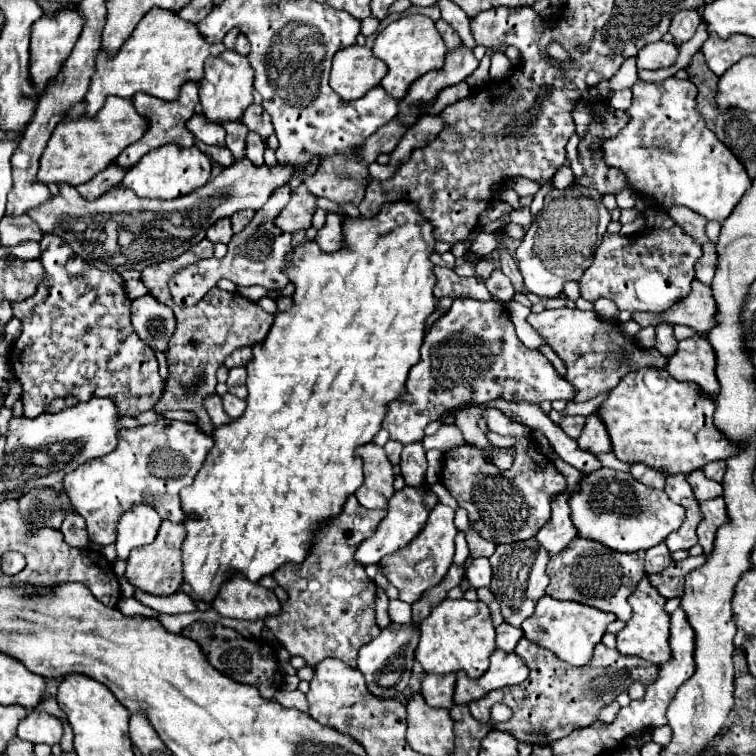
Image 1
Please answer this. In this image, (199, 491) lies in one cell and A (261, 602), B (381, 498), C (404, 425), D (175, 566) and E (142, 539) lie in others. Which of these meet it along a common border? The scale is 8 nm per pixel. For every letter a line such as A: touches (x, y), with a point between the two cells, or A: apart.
A: touches (232, 577)
B: touches (362, 464)
C: touches (405, 382)
D: touches (181, 551)
E: apart

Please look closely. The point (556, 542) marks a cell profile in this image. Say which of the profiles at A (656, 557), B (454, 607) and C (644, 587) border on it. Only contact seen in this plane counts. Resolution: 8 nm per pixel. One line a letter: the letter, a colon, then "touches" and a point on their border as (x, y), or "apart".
A: apart
B: apart
C: apart

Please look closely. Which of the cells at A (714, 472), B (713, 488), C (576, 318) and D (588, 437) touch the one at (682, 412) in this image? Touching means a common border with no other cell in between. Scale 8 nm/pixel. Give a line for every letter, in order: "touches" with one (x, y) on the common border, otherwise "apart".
A: touches (713, 461)
B: touches (693, 471)
C: touches (636, 370)
D: touches (606, 430)

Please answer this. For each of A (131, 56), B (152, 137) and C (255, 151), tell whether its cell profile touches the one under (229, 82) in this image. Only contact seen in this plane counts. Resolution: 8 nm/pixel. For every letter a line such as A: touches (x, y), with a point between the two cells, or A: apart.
A: touches (205, 62)
B: touches (198, 92)
C: apart

